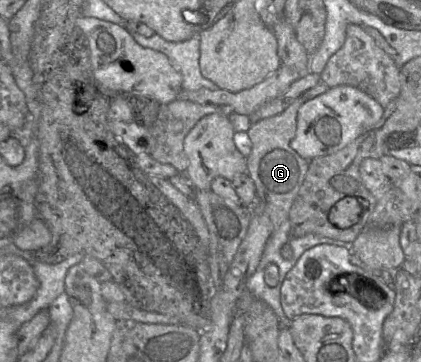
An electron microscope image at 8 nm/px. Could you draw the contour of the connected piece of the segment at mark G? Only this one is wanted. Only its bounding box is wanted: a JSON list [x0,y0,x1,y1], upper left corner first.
[247,96,309,229]

